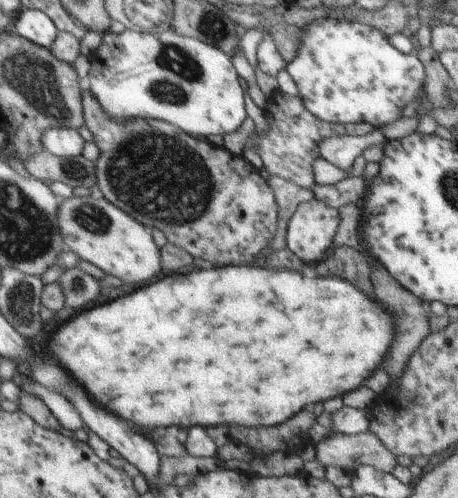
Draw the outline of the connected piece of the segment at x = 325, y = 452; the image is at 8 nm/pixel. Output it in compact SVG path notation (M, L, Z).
M370 428L355 435L330 433L315 445L315 458L325 467L342 467L351 476L359 466L368 465L392 473L398 465L396 456Z

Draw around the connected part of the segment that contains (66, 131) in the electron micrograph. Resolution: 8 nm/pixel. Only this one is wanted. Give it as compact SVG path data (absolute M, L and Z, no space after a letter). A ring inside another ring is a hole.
M53 127L43 131L41 143L44 150L53 155L69 159L82 155L85 140L76 128Z

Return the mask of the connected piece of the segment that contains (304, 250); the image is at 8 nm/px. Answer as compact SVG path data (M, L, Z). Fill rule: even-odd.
M316 198L310 202L299 204L287 224L287 247L305 263L313 262L318 264L328 254L339 222L338 209L330 208Z

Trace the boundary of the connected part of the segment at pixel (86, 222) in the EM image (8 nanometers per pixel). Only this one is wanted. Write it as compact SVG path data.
M100 194L83 197L63 195L59 223L66 248L75 252L81 260L98 266L106 275L120 278L123 284L145 286L163 274L161 249L155 243L150 229Z

